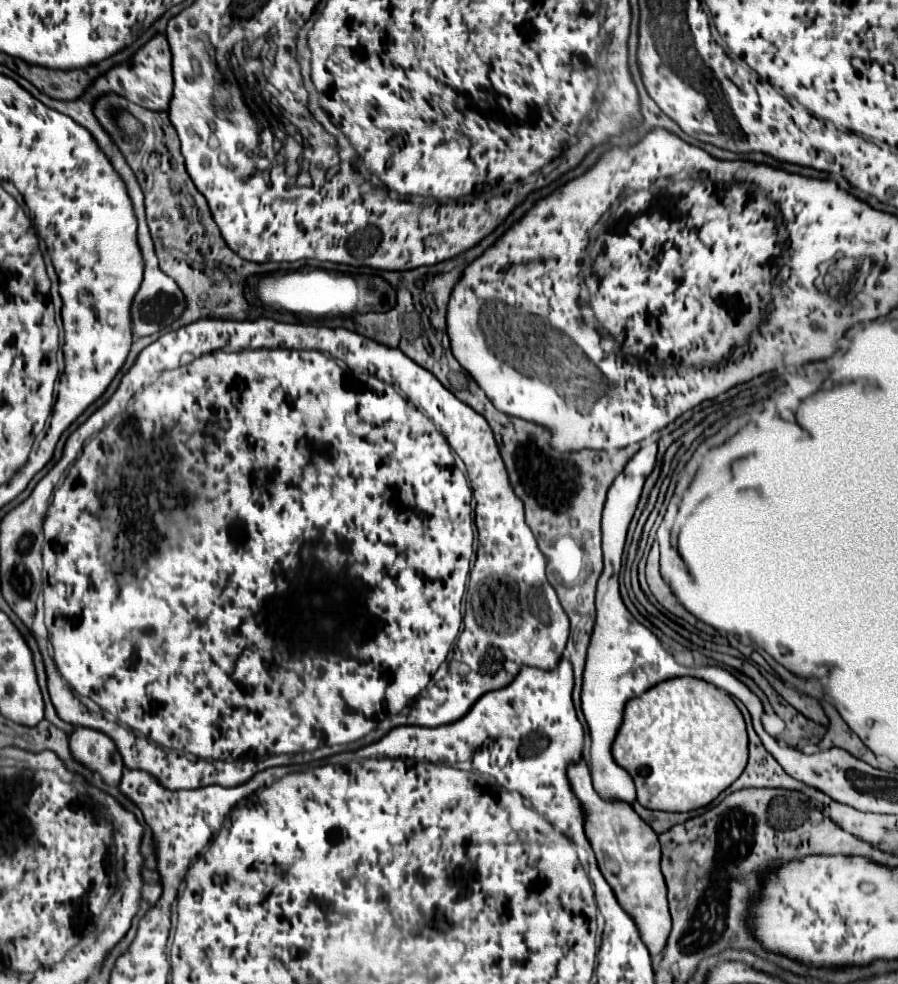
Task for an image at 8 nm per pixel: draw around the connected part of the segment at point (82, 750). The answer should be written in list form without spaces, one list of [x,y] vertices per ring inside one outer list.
[[[76,726],[70,734],[70,750],[76,760],[100,772],[106,784],[120,784],[124,762],[110,736],[98,730]]]

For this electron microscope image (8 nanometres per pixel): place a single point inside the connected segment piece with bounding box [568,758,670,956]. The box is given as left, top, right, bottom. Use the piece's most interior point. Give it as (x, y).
(628, 852)

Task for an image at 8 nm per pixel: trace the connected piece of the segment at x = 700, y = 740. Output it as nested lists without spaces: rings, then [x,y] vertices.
[[[670,678],[626,704],[612,756],[632,776],[644,808],[690,812],[708,806],[742,774],[748,736],[730,694],[698,678]]]

